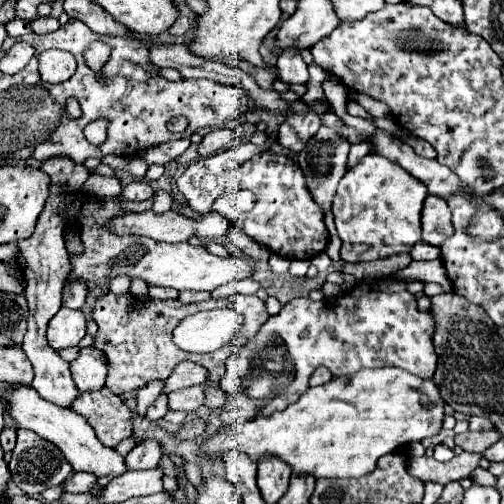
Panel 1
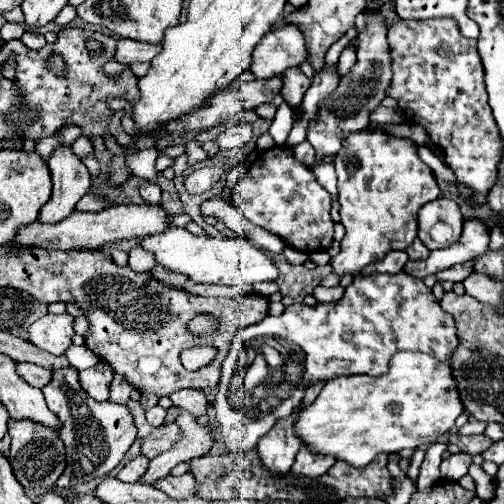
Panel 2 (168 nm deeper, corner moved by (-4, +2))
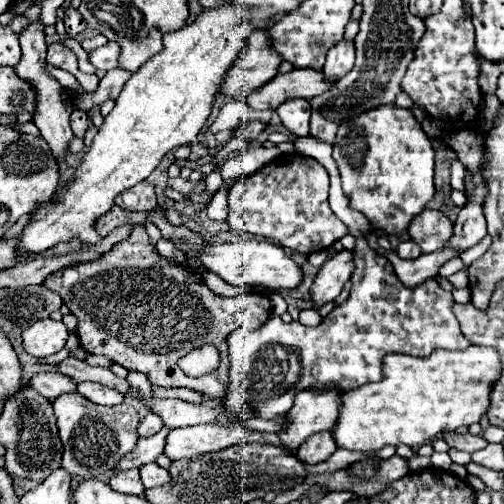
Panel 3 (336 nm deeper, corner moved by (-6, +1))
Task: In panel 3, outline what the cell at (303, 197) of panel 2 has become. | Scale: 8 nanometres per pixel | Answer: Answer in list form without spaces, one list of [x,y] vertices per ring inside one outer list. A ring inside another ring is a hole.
[[[279,155],[259,171],[241,177],[229,189],[229,225],[239,233],[277,239],[283,247],[297,253],[313,253],[329,249],[339,241],[347,227],[331,213],[329,207],[329,175],[323,165],[303,155]]]

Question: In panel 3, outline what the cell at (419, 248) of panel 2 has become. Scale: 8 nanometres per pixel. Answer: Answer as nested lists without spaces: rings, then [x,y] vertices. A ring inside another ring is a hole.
[[[403,241],[403,243],[399,243],[399,247],[395,249],[397,251],[397,255],[401,257],[401,259],[415,259],[415,257],[419,257],[421,255],[421,251],[419,251],[419,245],[415,243],[415,241]]]

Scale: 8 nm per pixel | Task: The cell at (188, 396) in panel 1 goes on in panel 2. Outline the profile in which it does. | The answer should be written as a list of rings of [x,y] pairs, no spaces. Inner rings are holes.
[[[183,410],[179,414],[179,418],[175,420],[175,424],[181,428],[179,440],[173,444],[171,450],[161,452],[157,458],[151,460],[149,470],[141,478],[143,484],[151,484],[159,478],[165,478],[173,466],[177,466],[181,462],[189,462],[199,456],[205,456],[213,448],[215,438],[213,438],[211,430],[207,426],[201,426],[197,422],[197,418],[191,416],[189,412]]]

